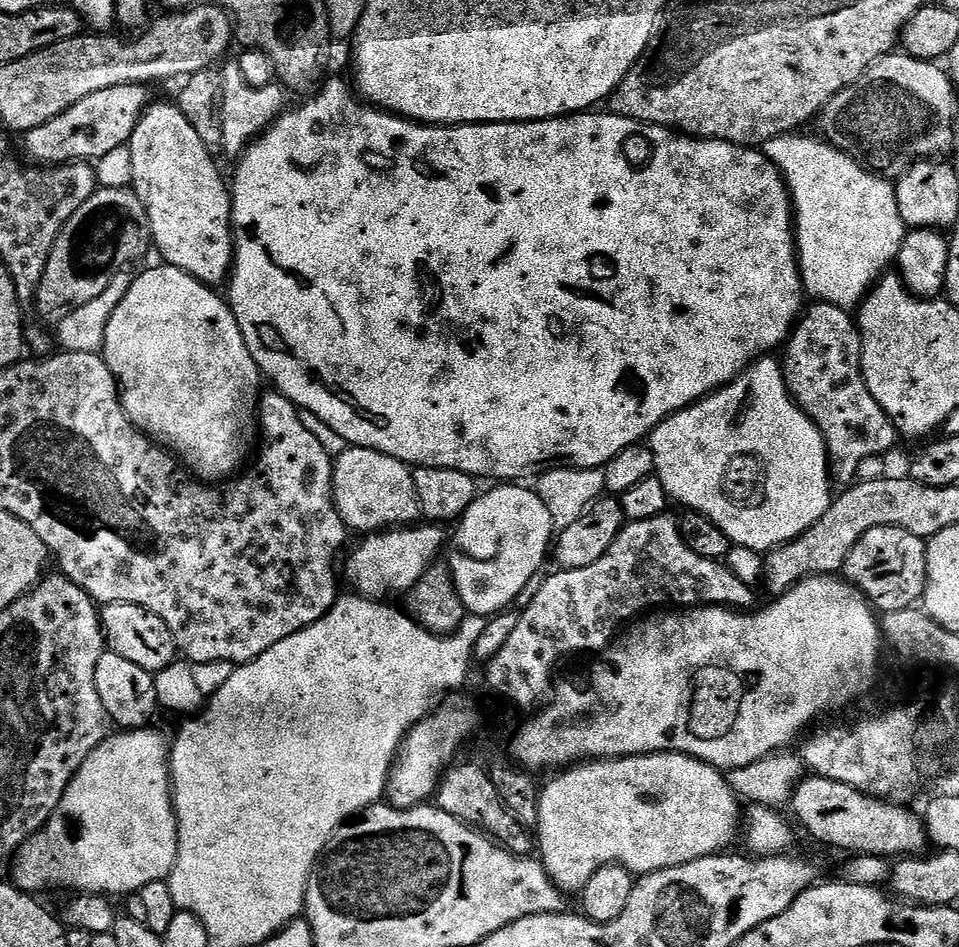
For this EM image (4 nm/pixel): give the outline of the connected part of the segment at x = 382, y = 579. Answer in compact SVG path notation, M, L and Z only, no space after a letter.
M432 522L425 523L423 526L425 528L420 528L421 526L408 526L408 527L405 527L403 530L381 530L375 534L365 535L363 539L361 539L364 541L362 541L361 544L358 545L357 548L353 550L352 553L350 553L351 551L347 553L347 556L349 555L348 561L346 561L347 560L347 556L346 556L346 559L343 561L343 564L342 564L343 579L345 576L345 578L348 579L349 582L352 583L354 587L356 587L353 589L355 589L355 591L359 593L359 595L367 596L377 602L383 601L385 598L392 598L388 596L396 596L399 594L399 592L400 592L400 595L407 594L407 592L409 592L409 590L412 589L414 585L416 585L418 581L422 579L422 577L424 577L424 573L427 572L429 568L433 567L433 565L437 563L438 557L436 557L436 555L439 554L440 547L442 547L443 544L445 547L445 544L446 544L446 536L444 540L444 532L442 529L440 529L443 527L437 526L435 523L432 523Z

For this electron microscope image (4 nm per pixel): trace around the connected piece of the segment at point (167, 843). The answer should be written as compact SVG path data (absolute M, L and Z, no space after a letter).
M156 726L120 730L115 734L105 736L104 741L86 758L86 762L82 762L82 766L76 771L74 778L66 786L58 806L52 812L52 817L44 823L44 827L39 832L32 833L15 853L14 859L16 861L12 864L10 880L11 883L21 888L22 891L29 894L41 894L40 892L46 891L47 888L64 887L73 888L71 891L76 894L105 895L109 898L120 896L120 898L124 898L131 893L140 893L146 886L161 883L162 872L160 876L160 868L168 870L176 863L176 817L172 807L172 790L170 787L169 737L164 737L156 729Z

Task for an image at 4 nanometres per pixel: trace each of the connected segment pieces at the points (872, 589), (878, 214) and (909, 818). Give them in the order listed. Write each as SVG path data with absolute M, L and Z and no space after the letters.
M894 526L866 530L842 563L843 579L863 592L873 609L881 613L916 608L928 588L928 545L921 537L910 534L910 530Z
M785 134L763 145L769 162L780 169L788 194L794 205L794 235L796 254L800 262L800 279L809 297L839 308L856 310L864 297L876 287L876 281L889 271L888 263L895 261L906 235L906 225L898 210L896 189L891 179L869 172L864 165L838 150L823 138Z
M815 774L809 775L796 785L790 809L796 815L801 826L820 844L829 844L832 848L841 848L847 854L858 856L881 856L883 858L916 858L921 855L924 847L929 847L928 833L924 821L919 815L911 812L911 807L893 804L887 800L878 800L867 796L864 792L854 790L845 784L836 784Z

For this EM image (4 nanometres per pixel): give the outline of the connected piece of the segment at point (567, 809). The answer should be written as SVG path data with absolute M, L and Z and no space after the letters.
M680 752L594 760L553 776L539 793L538 844L544 847L542 863L548 877L565 894L583 893L586 882L603 868L615 866L633 874L647 874L715 856L731 849L728 847L742 832L742 804L728 785L727 775Z

